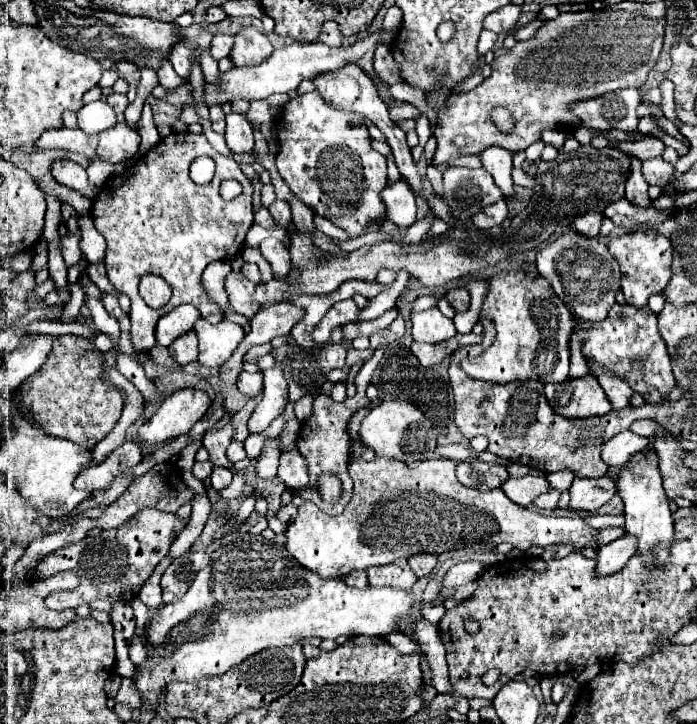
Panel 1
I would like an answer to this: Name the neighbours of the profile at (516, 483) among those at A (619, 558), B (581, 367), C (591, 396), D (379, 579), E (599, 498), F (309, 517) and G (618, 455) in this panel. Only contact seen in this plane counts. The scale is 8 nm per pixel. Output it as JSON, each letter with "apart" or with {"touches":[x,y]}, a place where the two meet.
{"A":"apart","B":"apart","C":"apart","D":"apart","E":"apart","F":{"touches":[512,500]},"G":"apart"}

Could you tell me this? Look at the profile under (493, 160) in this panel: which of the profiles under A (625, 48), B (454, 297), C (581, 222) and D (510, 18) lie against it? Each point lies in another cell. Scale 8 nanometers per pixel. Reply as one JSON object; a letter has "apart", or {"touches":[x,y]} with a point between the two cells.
{"A":{"touches":[497,145]},"B":"apart","C":"apart","D":"apart"}

